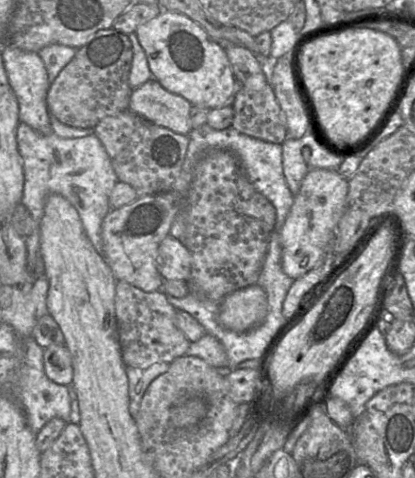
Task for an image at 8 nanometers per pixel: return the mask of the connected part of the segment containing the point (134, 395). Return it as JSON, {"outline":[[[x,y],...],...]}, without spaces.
{"outline":[[[156,363],[145,370],[126,367],[129,413],[134,420],[139,411],[143,395],[149,385],[157,377],[164,374],[169,369],[169,365],[168,363]]]}

